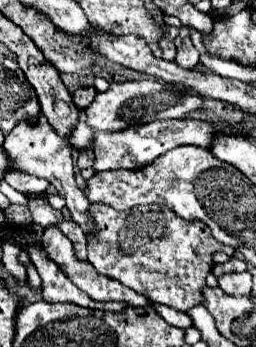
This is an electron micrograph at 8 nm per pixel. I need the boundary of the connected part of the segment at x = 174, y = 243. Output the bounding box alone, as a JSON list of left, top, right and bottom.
[87,204,235,312]

